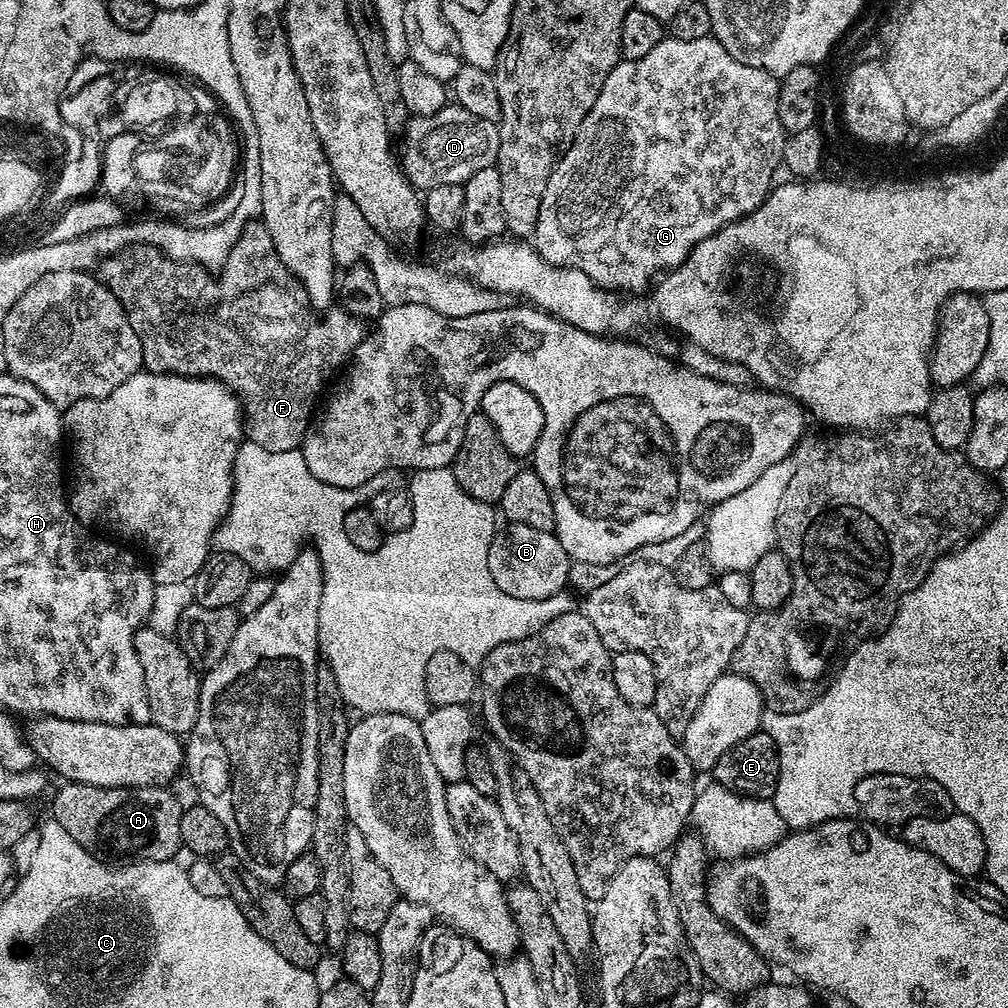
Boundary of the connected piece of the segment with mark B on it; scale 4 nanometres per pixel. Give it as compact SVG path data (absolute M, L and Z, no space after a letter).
M514 523L504 527L493 536L488 555L490 578L494 578L498 590L519 600L541 600L564 592L570 557L562 550L555 531L534 530L534 526Z

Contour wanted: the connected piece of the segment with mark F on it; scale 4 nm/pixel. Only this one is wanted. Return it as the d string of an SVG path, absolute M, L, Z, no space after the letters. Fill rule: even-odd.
M237 204L228 209L232 212L232 217L237 219L230 234L228 249L225 249L224 258L219 264L205 264L200 259L189 259L188 256L174 256L168 252L168 248L161 244L156 244L152 240L132 240L128 248L117 252L115 255L105 255L99 261L98 279L100 283L112 291L114 298L118 298L120 305L126 310L130 318L130 326L134 326L134 334L142 342L142 358L144 368L149 372L158 374L172 374L173 376L198 376L209 380L216 380L219 384L224 384L236 395L240 401L242 415L244 417L244 430L247 439L253 444L262 446L262 450L271 452L281 452L282 450L297 450L303 445L304 435L308 433L310 425L313 423L314 415L312 411L316 408L316 399L320 396L320 391L324 388L324 383L347 365L352 352L360 345L366 335L364 329L365 321L361 317L343 310L328 310L319 320L317 313L308 302L308 296L304 293L304 288L296 281L296 277L289 272L286 265L280 261L278 254L274 250L274 242L270 234L265 230L260 213L248 213L245 217L240 217L241 208Z

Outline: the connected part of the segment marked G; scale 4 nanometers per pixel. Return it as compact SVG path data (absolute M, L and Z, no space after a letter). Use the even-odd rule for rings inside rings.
M713 35L706 38L697 38L695 42L682 42L681 40L665 38L658 42L658 46L654 46L654 50L650 50L650 54L646 54L646 58L638 58L637 60L621 59L620 63L616 65L616 69L606 78L606 82L598 94L598 102L594 102L590 114L586 114L586 118L581 122L574 142L564 151L564 155L557 160L556 168L550 174L550 182L546 182L546 194L542 194L542 210L538 210L538 226L534 237L534 247L539 252L540 257L546 262L558 265L559 268L576 268L582 274L589 276L595 282L596 287L606 288L617 294L640 292L644 287L647 289L661 274L671 272L673 268L678 267L692 253L694 246L698 246L698 242L710 238L710 234L722 230L726 225L732 224L736 220L741 220L744 216L749 216L762 201L768 198L769 192L773 191L772 175L774 174L774 168L783 161L784 141L786 139L784 127L778 118L779 89L780 80L777 77L771 76L766 70L758 70L754 66L746 66L746 62L738 62L738 58L731 56L726 50L726 46L719 44Z

